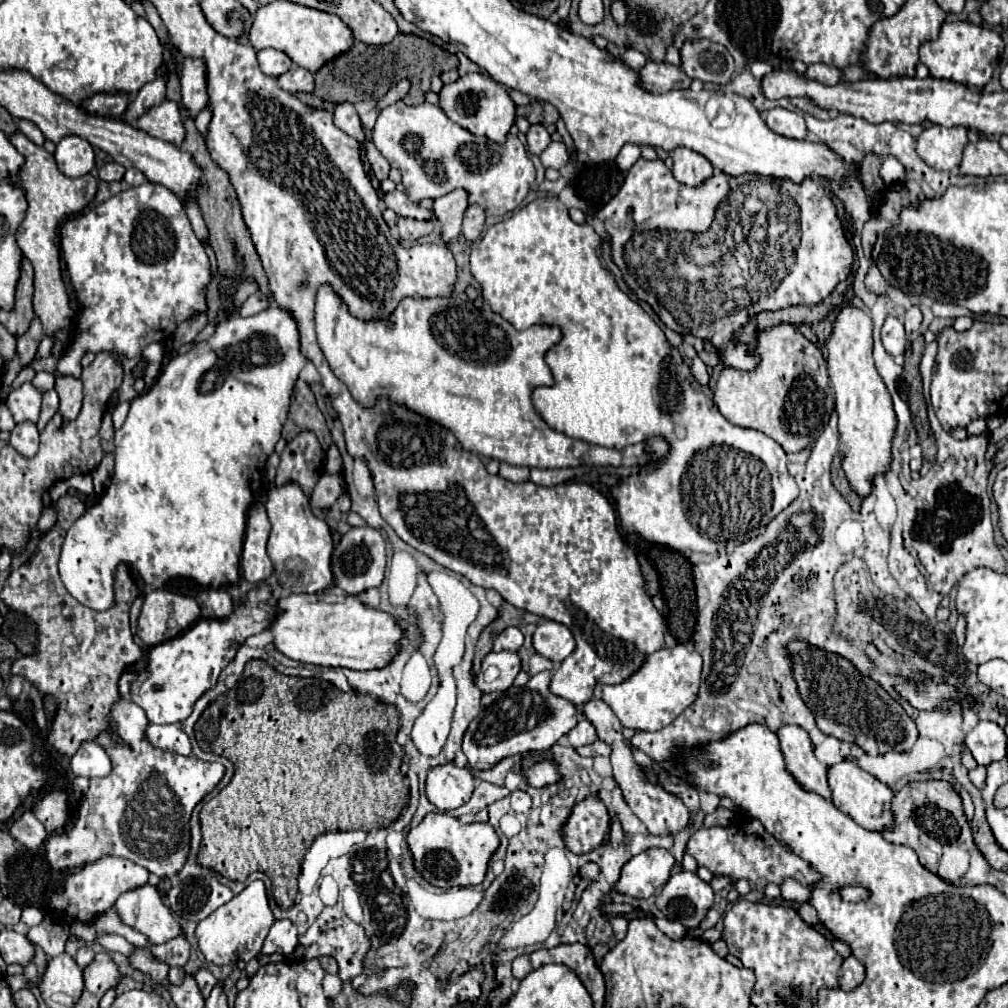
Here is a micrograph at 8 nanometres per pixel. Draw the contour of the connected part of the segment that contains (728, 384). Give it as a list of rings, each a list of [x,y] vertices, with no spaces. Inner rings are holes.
[[[787,323],[763,331],[757,339],[757,353],[761,355],[761,363],[755,367],[755,371],[735,371],[725,367],[715,385],[715,405],[733,425],[757,429],[775,439],[787,453],[799,453],[815,441],[813,437],[817,429],[819,433],[823,431],[835,407],[835,395],[827,375],[827,361],[817,345],[807,341],[793,325]]]

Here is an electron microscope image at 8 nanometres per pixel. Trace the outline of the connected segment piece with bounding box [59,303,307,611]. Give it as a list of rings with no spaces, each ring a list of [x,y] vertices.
[[[273,303],[265,311],[253,315],[253,317],[233,315],[225,323],[217,325],[217,331],[207,341],[201,341],[191,351],[171,359],[163,367],[163,371],[161,371],[159,379],[155,381],[155,385],[147,393],[137,395],[133,399],[133,405],[129,409],[129,415],[127,415],[123,427],[115,431],[115,471],[113,471],[113,477],[111,477],[111,485],[107,487],[103,499],[97,505],[93,505],[83,517],[79,517],[71,525],[71,529],[67,531],[65,543],[63,543],[61,559],[59,559],[59,573],[61,573],[61,579],[67,587],[67,591],[81,605],[87,605],[95,611],[105,611],[115,603],[113,575],[115,575],[115,569],[121,561],[131,563],[141,573],[143,581],[151,589],[161,589],[163,583],[169,581],[171,577],[189,577],[189,579],[195,579],[201,585],[215,587],[215,589],[225,587],[225,585],[233,585],[241,579],[241,573],[239,573],[241,543],[243,543],[243,533],[245,533],[247,507],[253,501],[249,481],[251,481],[251,477],[257,469],[265,467],[267,457],[273,453],[275,443],[281,437],[283,423],[287,421],[287,409],[289,409],[289,403],[291,403],[293,385],[295,385],[295,381],[299,377],[299,371],[303,369],[305,363],[307,363],[307,359],[299,349],[299,327],[297,327],[297,321],[295,321],[293,313],[287,311],[287,309],[281,309],[279,305]]]

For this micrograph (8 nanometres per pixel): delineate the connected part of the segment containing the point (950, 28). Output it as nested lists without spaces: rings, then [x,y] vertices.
[[[967,21],[959,23],[943,23],[941,33],[935,41],[927,41],[921,45],[919,55],[921,63],[925,63],[931,71],[931,77],[949,79],[955,83],[963,83],[967,87],[983,89],[995,69],[995,59],[1003,53],[1003,39],[989,29],[981,29]]]

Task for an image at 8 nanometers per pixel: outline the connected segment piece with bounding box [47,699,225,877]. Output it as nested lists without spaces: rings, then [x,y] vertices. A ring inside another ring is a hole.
[[[121,699],[113,707],[109,731],[115,731],[129,747],[113,745],[109,733],[99,735],[99,743],[107,747],[113,761],[113,773],[103,779],[91,779],[89,791],[81,799],[75,825],[67,833],[51,837],[47,859],[53,869],[63,871],[63,867],[79,867],[105,855],[131,859],[157,877],[171,877],[185,865],[191,811],[215,789],[225,767],[221,763],[201,761],[193,755],[183,757],[155,749],[145,741],[147,725],[145,711],[133,701]]]

